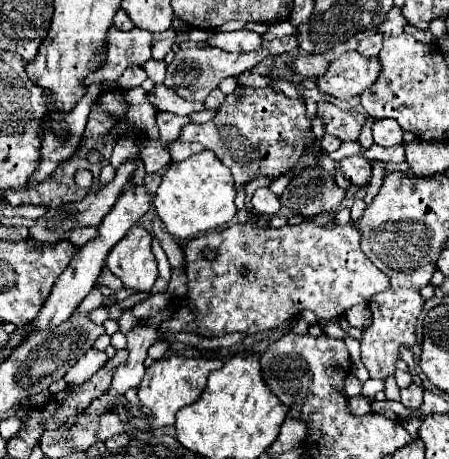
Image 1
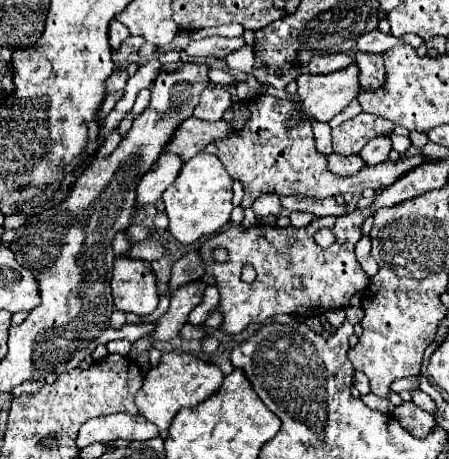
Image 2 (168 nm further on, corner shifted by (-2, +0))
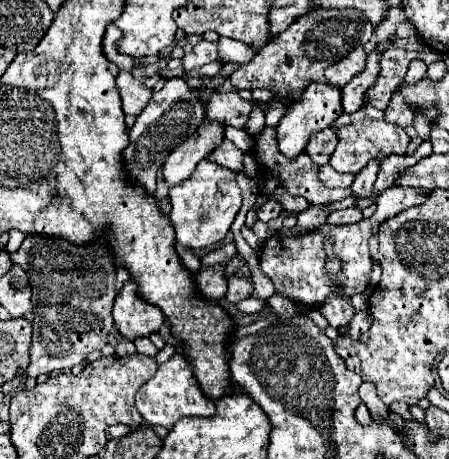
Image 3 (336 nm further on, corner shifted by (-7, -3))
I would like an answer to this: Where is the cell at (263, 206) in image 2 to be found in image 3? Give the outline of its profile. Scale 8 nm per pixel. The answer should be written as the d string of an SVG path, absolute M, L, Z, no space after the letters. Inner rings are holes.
M266 200L258 210L256 210L256 216L262 220L262 222L268 222L276 216L280 216L282 212L282 206L276 202L276 200Z

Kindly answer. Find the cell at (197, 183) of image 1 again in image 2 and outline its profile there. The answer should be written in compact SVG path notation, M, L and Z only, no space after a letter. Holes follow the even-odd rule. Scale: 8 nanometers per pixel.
M209 153L195 155L183 165L177 179L163 193L171 235L179 243L189 245L201 239L203 235L219 231L231 219L231 211L233 211L231 199L233 199L233 179L225 171L223 163L217 159L217 155L209 155Z

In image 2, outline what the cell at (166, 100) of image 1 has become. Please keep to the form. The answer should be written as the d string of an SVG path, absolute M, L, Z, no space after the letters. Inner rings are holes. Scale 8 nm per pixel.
M217 85L201 93L201 103L195 107L193 117L205 121L219 121L229 107L231 107L231 95Z

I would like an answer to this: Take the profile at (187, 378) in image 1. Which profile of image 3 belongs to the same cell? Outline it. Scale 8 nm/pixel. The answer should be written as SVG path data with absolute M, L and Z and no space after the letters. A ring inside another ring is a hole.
M174 354L168 362L164 362L158 368L158 372L138 390L138 394L136 394L136 408L138 408L140 416L144 418L144 422L148 422L152 426L164 426L168 430L180 418L186 418L186 416L210 418L216 412L216 406L200 390L196 378L192 374L192 368L190 368L186 356L182 356L182 354Z

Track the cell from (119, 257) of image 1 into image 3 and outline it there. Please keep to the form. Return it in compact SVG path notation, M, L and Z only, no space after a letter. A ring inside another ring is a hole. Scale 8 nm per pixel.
M128 280L114 300L114 326L126 340L148 338L164 324L164 314L160 312L160 308L138 298L136 288L138 286Z

